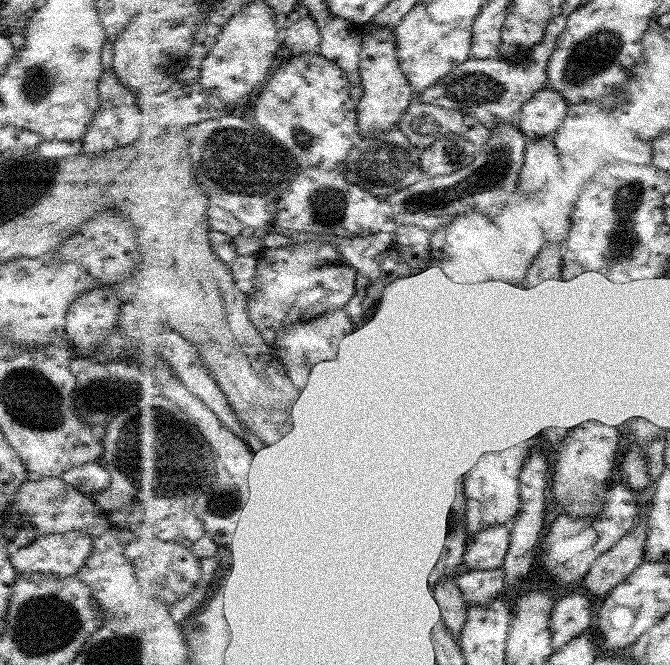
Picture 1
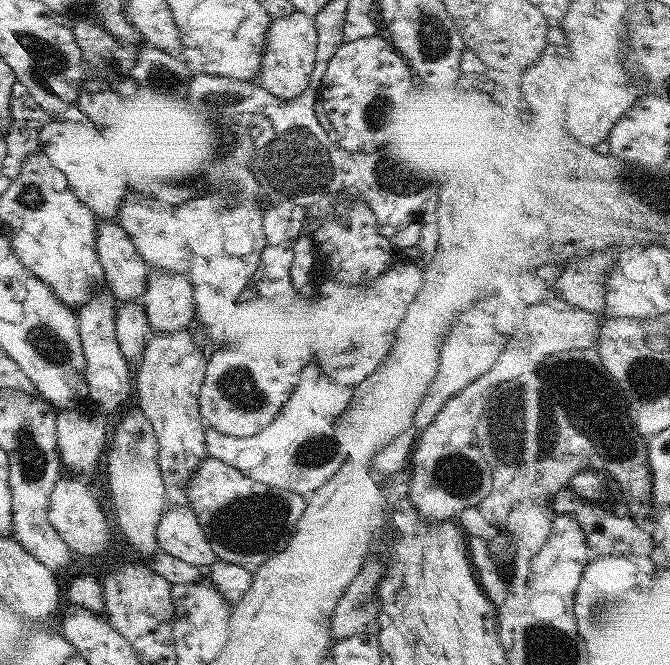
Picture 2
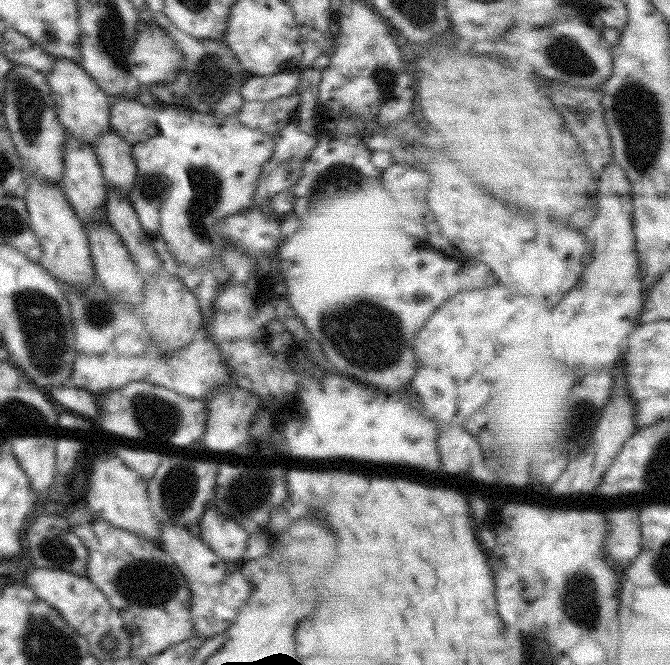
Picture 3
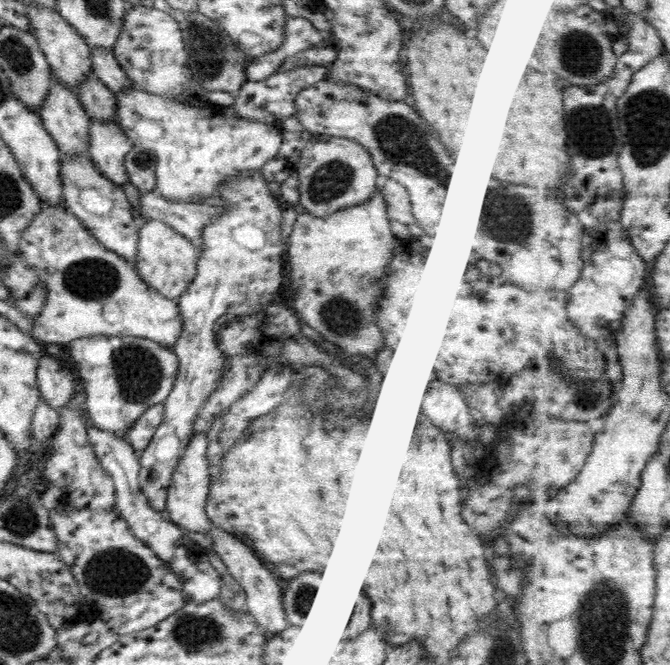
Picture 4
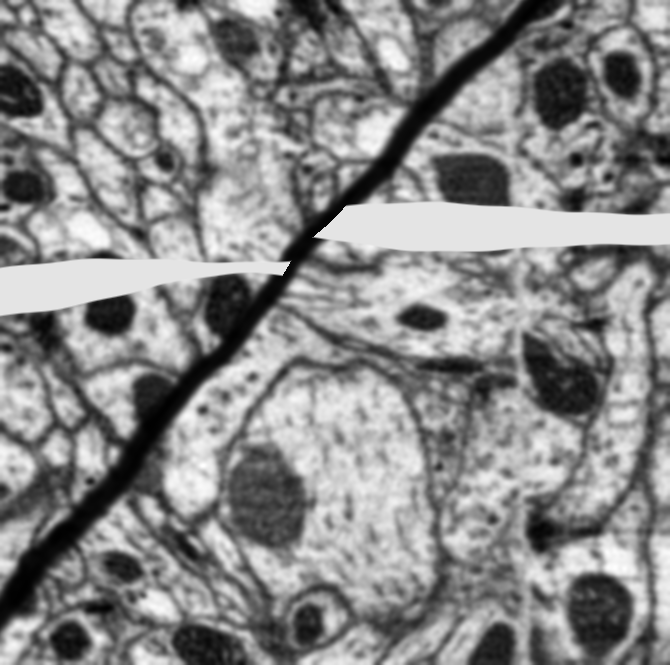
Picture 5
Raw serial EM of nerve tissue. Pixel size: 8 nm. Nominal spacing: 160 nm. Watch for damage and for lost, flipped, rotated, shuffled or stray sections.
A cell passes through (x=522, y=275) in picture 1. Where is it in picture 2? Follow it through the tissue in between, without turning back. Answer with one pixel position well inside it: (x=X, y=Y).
(x=165, y=242)

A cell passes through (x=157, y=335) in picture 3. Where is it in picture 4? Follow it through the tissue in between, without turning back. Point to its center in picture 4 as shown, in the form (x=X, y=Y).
(x=166, y=261)

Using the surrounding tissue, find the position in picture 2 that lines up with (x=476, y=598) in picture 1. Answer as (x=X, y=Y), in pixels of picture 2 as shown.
(x=203, y=601)

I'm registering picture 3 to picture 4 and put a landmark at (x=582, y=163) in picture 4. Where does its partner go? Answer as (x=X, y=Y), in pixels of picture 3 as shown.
(x=577, y=156)

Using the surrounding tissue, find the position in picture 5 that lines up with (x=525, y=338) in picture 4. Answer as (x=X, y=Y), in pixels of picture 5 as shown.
(x=503, y=339)

